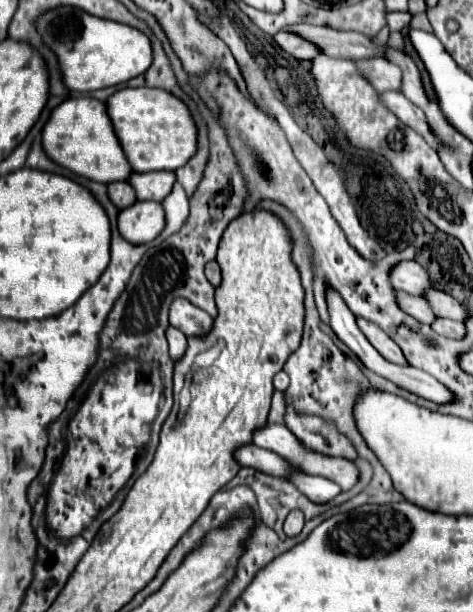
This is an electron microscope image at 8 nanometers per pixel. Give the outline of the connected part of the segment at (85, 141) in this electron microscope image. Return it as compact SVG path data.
M81 96L69 98L63 104L59 104L51 112L49 122L43 128L43 148L47 156L57 164L101 184L127 180L129 174L133 174L133 168L121 148L121 142L107 114L107 104L97 98Z

